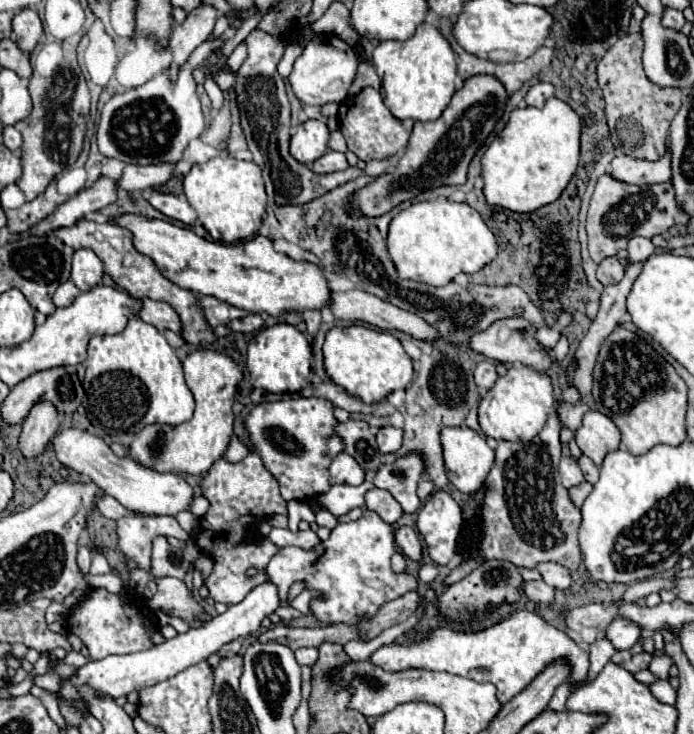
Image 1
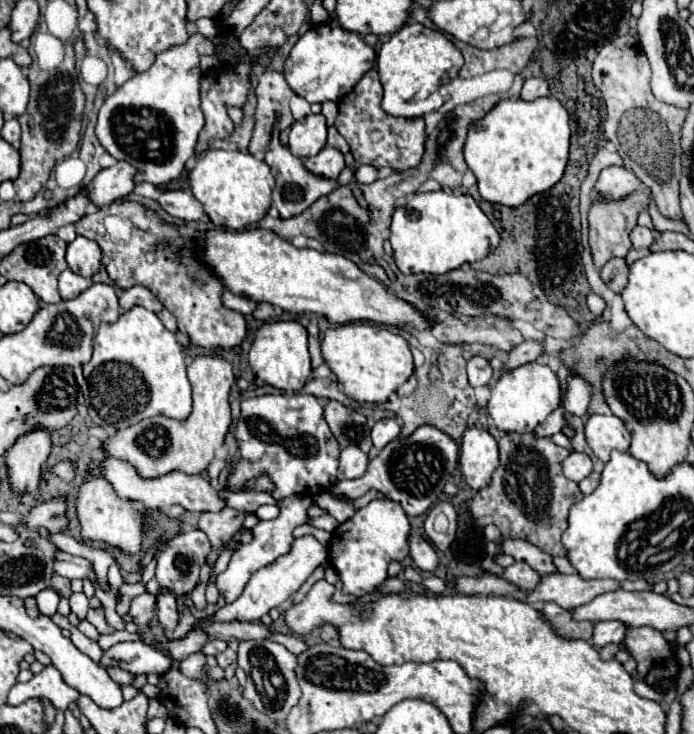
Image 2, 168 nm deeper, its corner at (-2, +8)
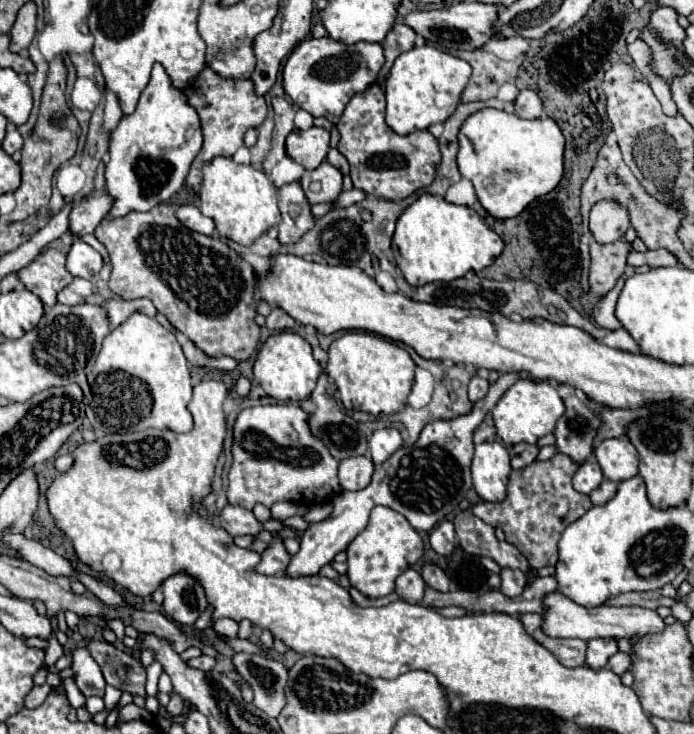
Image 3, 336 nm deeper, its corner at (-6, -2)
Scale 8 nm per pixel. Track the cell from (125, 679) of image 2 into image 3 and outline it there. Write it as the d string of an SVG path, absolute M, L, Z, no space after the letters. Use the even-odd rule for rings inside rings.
M91 639L85 643L91 657L99 663L105 681L119 691L127 691L129 695L145 695L145 667L133 657L119 649L115 649L107 641Z

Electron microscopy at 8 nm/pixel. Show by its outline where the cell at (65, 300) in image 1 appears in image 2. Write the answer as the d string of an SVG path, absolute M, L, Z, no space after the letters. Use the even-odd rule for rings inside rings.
M65 269L59 275L59 293L61 293L61 299L75 299L87 287L89 287L89 279L73 273L71 269Z

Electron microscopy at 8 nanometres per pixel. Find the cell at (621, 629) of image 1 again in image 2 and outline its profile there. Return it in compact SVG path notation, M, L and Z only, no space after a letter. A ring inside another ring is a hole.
M599 621L593 631L593 647L601 649L609 643L621 643L625 639L625 625L619 621Z

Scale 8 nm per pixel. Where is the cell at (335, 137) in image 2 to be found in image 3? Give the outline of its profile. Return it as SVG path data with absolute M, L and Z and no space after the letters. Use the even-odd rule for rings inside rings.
M329 149L327 161L329 161L331 165L335 165L341 173L349 173L349 163L347 163L347 159L345 159L337 149Z

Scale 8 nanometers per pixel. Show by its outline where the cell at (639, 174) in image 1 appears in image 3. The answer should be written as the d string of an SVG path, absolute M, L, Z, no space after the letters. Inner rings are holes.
M601 199L591 209L589 229L599 243L613 243L629 229L629 213L615 199Z

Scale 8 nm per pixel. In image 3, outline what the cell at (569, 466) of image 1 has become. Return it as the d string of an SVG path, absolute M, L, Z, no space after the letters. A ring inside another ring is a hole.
M591 459L591 461L585 461L579 465L577 473L573 475L573 487L579 493L591 493L593 489L599 487L601 479L603 479L601 467L595 459Z

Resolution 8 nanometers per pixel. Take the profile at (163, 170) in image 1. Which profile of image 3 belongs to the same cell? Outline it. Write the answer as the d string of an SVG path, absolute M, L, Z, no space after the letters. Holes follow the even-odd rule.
M107 191L91 193L87 199L81 199L73 205L69 215L69 229L75 235L93 233L95 227L111 213L111 195Z

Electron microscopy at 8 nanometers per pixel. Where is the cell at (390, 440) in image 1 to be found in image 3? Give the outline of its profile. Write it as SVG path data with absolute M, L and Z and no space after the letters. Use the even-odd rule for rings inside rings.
M379 429L373 433L373 437L369 439L369 451L373 457L373 463L379 465L385 459L389 459L399 447L401 447L403 439L401 433L397 429Z

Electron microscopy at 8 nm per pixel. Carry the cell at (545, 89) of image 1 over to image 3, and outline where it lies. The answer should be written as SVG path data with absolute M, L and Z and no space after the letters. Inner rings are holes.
M521 91L515 99L515 115L523 119L535 119L543 115L543 101L533 91Z

